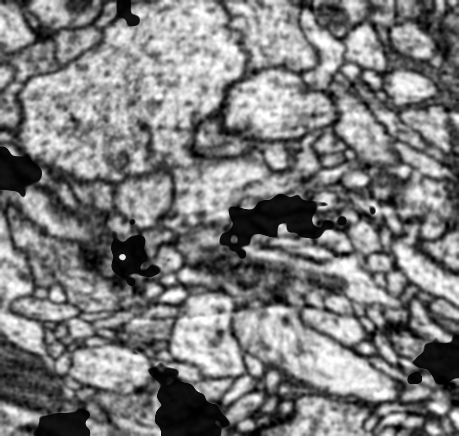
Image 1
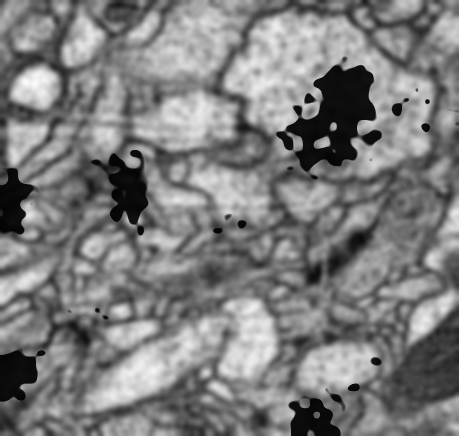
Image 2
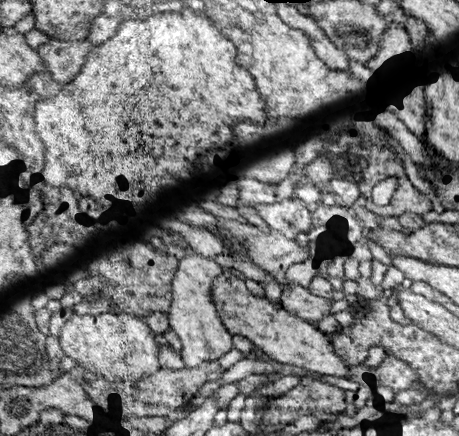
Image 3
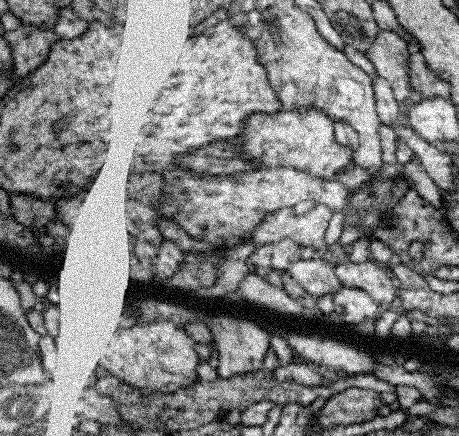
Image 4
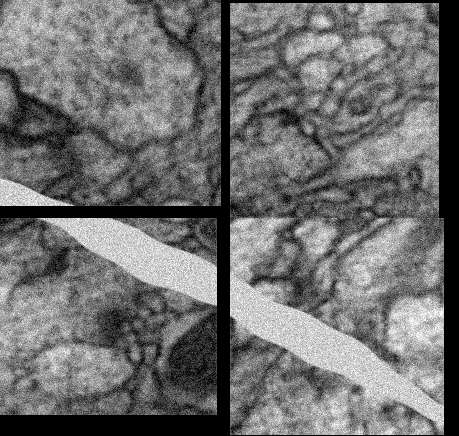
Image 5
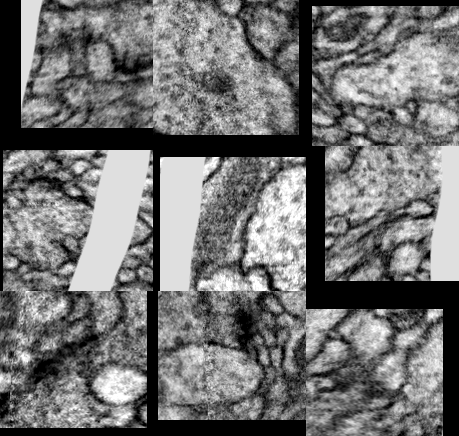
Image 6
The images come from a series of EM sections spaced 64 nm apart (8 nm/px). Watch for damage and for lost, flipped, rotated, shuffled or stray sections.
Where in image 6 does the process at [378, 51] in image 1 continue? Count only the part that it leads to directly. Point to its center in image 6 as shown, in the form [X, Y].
[364, 332]

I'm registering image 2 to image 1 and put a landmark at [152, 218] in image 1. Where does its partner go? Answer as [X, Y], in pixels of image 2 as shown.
[294, 213]

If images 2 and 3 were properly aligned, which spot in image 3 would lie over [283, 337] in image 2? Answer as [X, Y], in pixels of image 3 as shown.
[162, 302]

